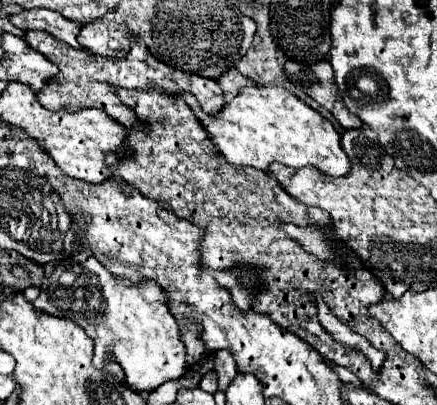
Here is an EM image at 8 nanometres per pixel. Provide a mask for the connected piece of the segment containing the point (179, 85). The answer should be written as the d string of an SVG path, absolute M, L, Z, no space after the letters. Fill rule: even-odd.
M40 30L26 32L26 42L30 46L34 46L34 50L44 54L52 64L56 64L60 68L60 76L50 80L50 84L42 92L38 92L40 104L48 110L78 112L84 108L98 108L98 110L104 110L108 116L112 116L116 122L120 122L124 128L140 128L142 130L142 120L138 120L138 116L128 106L124 106L120 102L114 88L120 86L120 88L144 90L144 88L156 88L158 86L162 92L172 94L172 96L182 96L184 92L190 92L198 98L198 104L210 116L216 116L226 104L224 92L216 80L202 78L196 74L186 74L182 70L174 70L174 68L162 64L160 60L156 60L150 54L145 43L141 40L132 44L128 58L122 58L122 60L120 58L92 56L90 52L76 50L76 48L68 46L66 42L60 42L54 36L50 36L48 32L40 32Z

